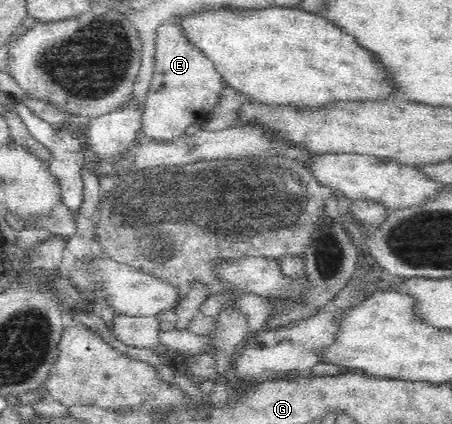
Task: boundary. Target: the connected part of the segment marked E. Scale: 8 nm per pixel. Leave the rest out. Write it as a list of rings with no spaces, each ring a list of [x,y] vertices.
[[[168,20],[157,28],[155,71],[143,110],[143,131],[156,143],[168,144],[175,141],[190,124],[203,122],[216,108],[218,94],[226,83],[215,70],[215,64],[189,42],[181,21]]]

